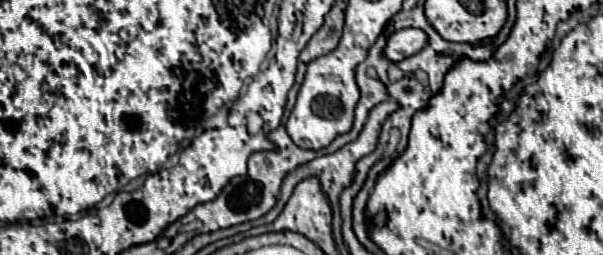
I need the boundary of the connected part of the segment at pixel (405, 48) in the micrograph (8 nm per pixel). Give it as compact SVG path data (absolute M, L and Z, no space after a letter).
M403 28L403 30L397 30L397 32L389 34L383 56L391 62L399 62L399 60L419 52L425 44L427 44L427 36L425 36L423 30Z

